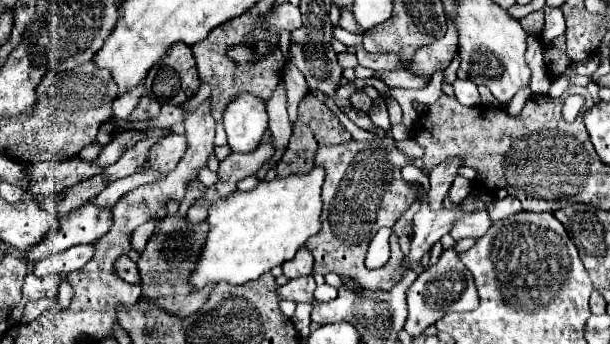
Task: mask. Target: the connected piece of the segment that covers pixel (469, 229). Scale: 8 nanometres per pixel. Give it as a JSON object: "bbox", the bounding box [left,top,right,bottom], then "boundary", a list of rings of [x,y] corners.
{"bbox":[451,211,491,241],"boundary":[[[475,211],[471,215],[465,215],[463,219],[459,219],[451,231],[451,237],[455,241],[459,239],[465,239],[465,237],[473,237],[473,239],[479,239],[487,233],[487,229],[491,227],[491,217],[487,211]]]}

